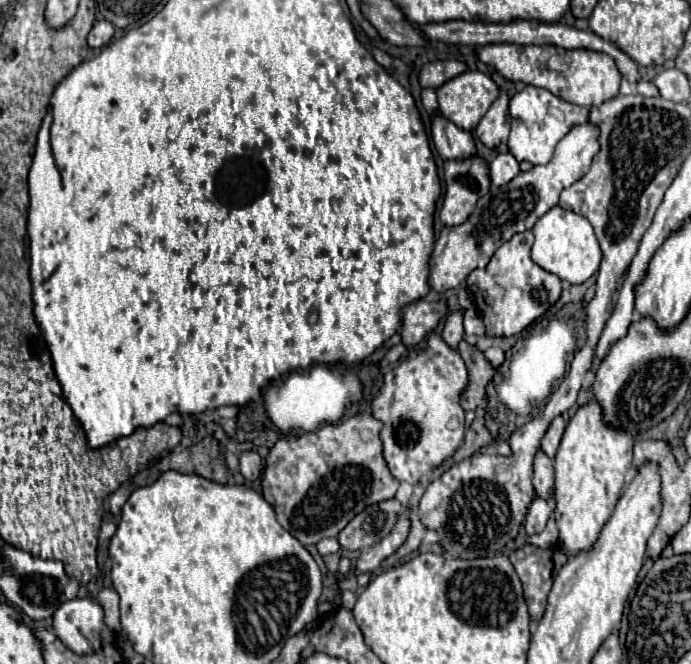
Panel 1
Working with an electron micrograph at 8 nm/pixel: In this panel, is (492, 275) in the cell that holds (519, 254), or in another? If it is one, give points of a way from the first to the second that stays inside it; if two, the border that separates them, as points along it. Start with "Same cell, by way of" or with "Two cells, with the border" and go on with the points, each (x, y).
Same cell, by way of (503, 266)

